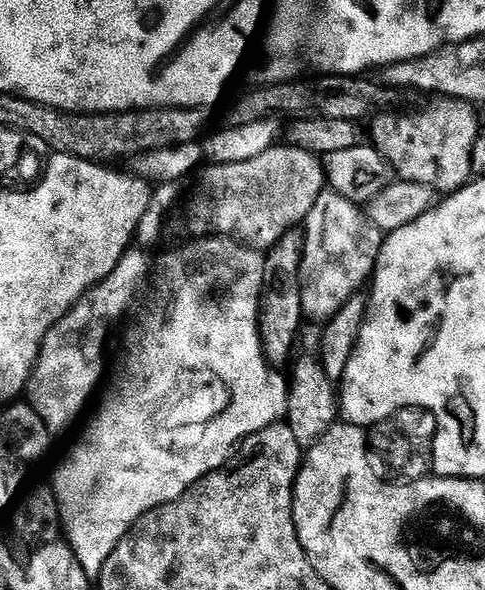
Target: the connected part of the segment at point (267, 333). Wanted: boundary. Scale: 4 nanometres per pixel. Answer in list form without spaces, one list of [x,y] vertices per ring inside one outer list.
[[[293,228],[265,256],[262,271],[262,291],[259,294],[258,323],[260,340],[267,358],[282,357],[291,351],[296,331],[304,321],[300,301],[299,269],[303,257],[303,230]]]

